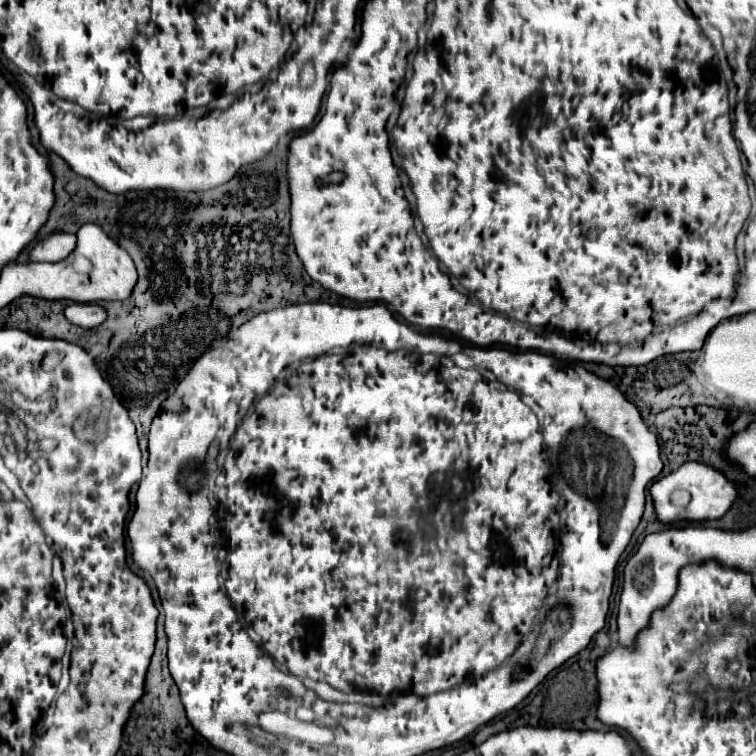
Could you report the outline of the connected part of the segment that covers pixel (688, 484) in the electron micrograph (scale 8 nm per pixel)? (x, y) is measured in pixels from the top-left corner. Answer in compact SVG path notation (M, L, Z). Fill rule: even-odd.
M685 462L677 472L671 472L669 476L659 478L651 486L651 496L655 502L655 512L657 518L663 524L671 524L677 520L715 520L721 518L741 496L737 482L729 480L721 470L701 464L701 462ZM675 490L687 490L691 494L691 502L687 506L673 506L671 504L671 494Z

